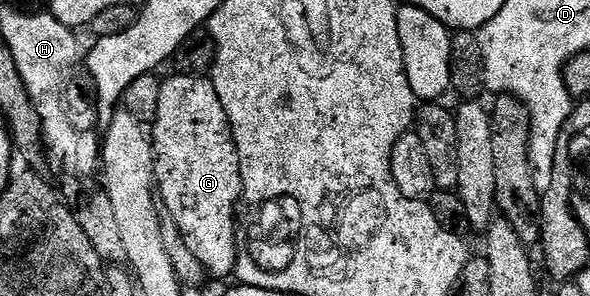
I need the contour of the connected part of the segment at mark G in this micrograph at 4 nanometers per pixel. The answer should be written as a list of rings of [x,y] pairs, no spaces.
[[[173,73],[173,78],[164,78],[160,84],[160,95],[158,96],[158,116],[150,126],[150,137],[152,139],[152,153],[156,155],[156,188],[159,201],[170,208],[170,216],[178,220],[178,228],[182,232],[182,240],[186,240],[186,248],[194,252],[198,264],[202,264],[205,275],[216,278],[224,278],[233,273],[236,268],[236,255],[238,253],[238,214],[236,218],[236,205],[241,205],[244,185],[240,175],[240,161],[238,160],[238,148],[234,144],[232,126],[228,123],[226,108],[222,108],[222,100],[218,100],[218,92],[213,88],[211,81],[204,76],[193,76],[191,74]]]

